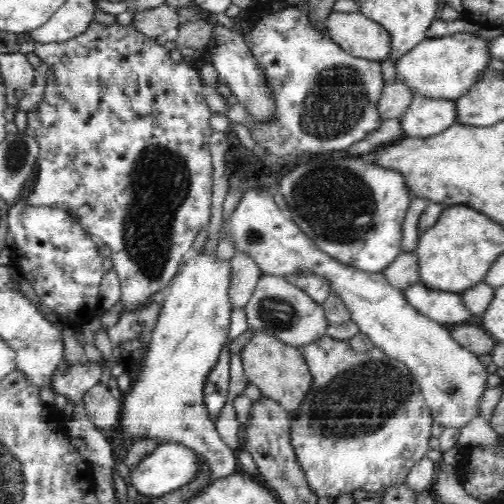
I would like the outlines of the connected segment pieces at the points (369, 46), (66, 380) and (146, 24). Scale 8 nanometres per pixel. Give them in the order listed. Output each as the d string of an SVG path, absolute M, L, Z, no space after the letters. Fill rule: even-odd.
M332 12L325 18L326 29L336 44L352 56L382 61L391 51L391 35L362 13Z
M60 362L51 389L60 396L71 400L73 404L82 404L86 390L99 383L102 372L88 372L82 363Z
M164 3L160 7L142 12L140 16L136 16L132 20L131 25L144 36L156 39L158 36L162 36L166 30L177 28L180 23L176 9Z

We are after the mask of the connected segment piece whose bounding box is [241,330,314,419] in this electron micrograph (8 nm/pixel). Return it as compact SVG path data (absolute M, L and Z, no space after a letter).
M253 330L252 337L241 351L241 359L245 378L257 386L264 397L272 399L288 411L291 419L298 418L306 394L310 392L311 384L314 382L314 376L299 347L286 344L270 333Z

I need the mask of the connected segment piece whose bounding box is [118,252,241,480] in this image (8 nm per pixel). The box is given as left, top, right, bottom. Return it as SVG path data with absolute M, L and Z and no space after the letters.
M196 254L192 260L188 260L180 274L174 276L172 282L172 294L164 302L153 332L146 338L147 351L144 353L143 368L140 371L133 370L133 385L125 396L122 397L122 408L119 418L118 438L124 442L144 440L149 438L156 445L165 444L168 441L179 441L188 446L193 452L200 452L206 458L211 467L212 478L221 479L241 469L237 452L230 449L220 438L214 421L208 414L208 409L202 401L202 390L206 384L206 376L212 372L212 368L218 362L218 356L224 348L224 344L230 340L229 326L232 316L232 305L228 289L231 283L231 268L228 260L214 258L206 254Z

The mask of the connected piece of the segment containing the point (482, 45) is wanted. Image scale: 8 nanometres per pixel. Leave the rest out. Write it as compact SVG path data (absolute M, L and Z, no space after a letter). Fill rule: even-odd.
M475 29L452 35L424 39L404 56L395 60L396 79L402 77L411 92L426 97L448 97L458 100L479 82L482 70L490 60L490 42L480 39Z

